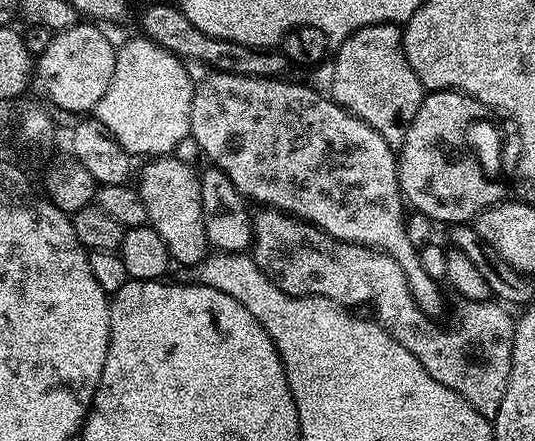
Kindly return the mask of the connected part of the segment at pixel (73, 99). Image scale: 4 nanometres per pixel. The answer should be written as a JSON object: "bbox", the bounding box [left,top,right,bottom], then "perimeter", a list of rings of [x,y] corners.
{"bbox":[37,20,117,116],"perimeter":[[[81,20],[76,26],[52,33],[49,48],[45,48],[45,52],[38,55],[37,82],[43,85],[48,98],[46,101],[52,107],[83,116],[94,111],[109,88],[113,78],[117,46],[98,28],[100,29],[98,25],[90,21]]]}

